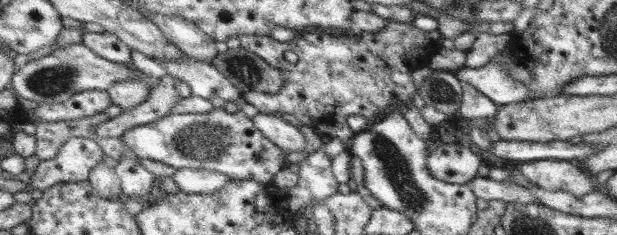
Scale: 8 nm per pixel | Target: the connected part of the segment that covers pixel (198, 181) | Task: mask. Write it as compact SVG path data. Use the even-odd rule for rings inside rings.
M194 168L177 169L173 177L181 190L198 194L214 194L234 180L222 172Z

